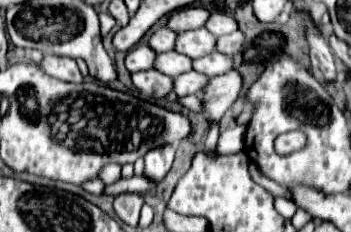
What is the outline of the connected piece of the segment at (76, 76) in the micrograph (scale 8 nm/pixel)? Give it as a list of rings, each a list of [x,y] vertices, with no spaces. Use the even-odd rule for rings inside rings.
[[[44,55],[44,61],[40,67],[48,75],[52,75],[60,81],[68,81],[68,83],[82,83],[84,81],[74,59],[58,59],[56,55]]]

